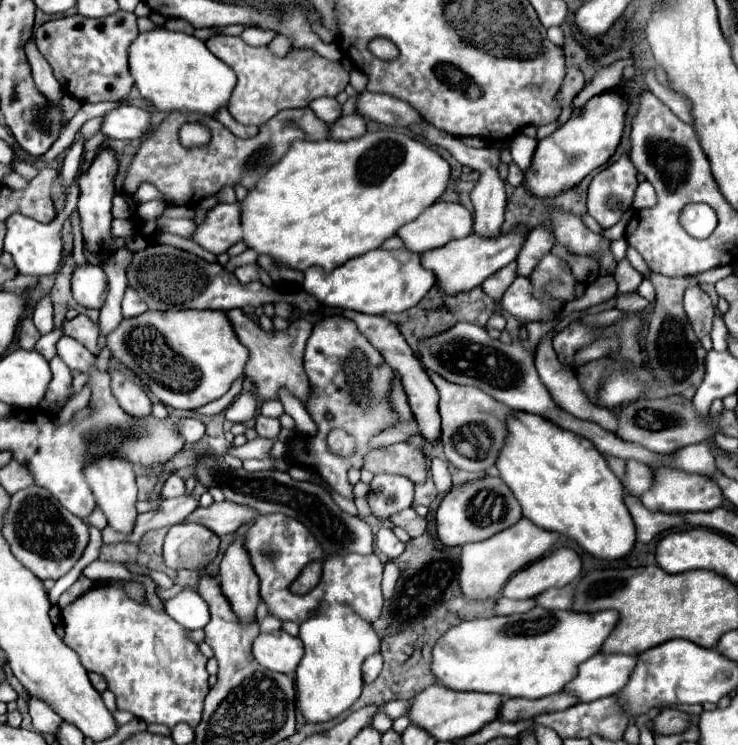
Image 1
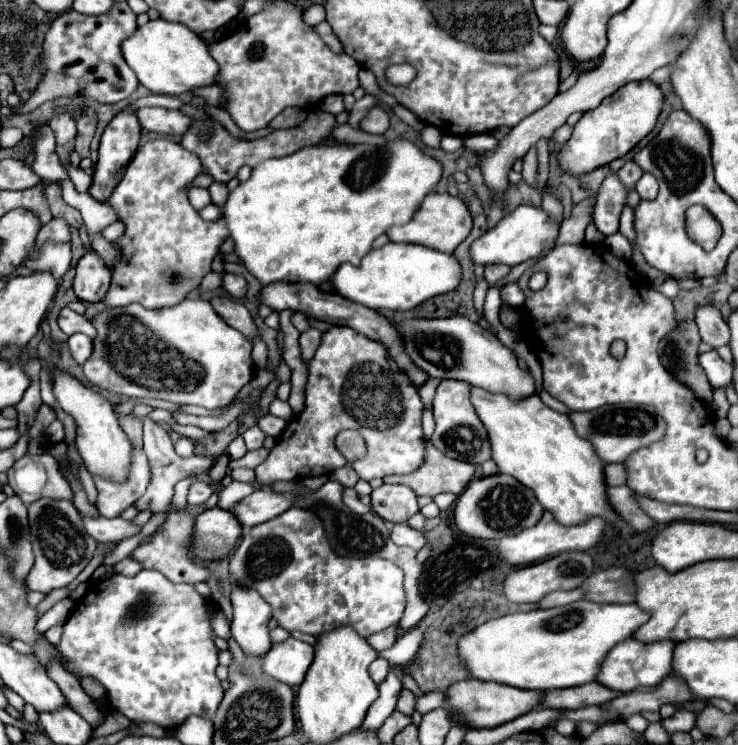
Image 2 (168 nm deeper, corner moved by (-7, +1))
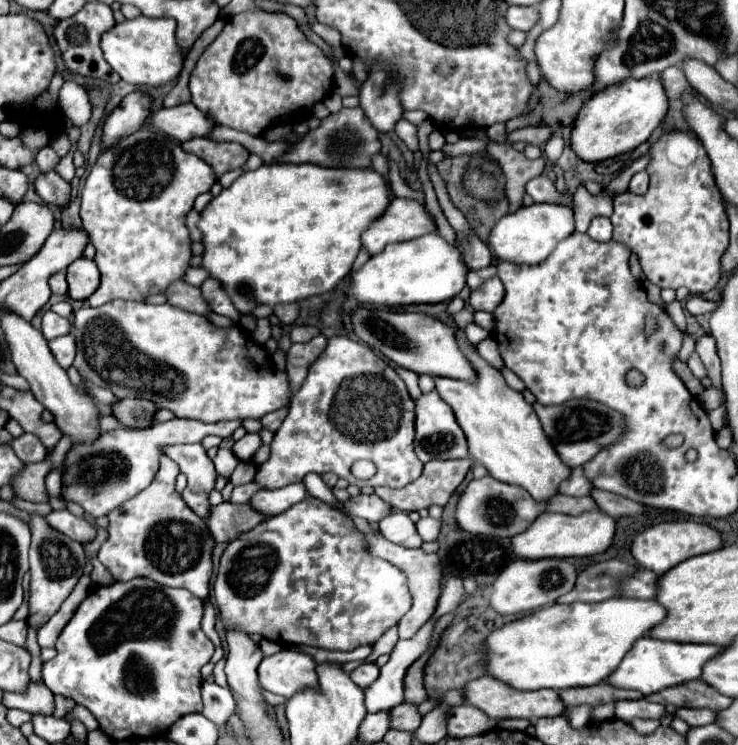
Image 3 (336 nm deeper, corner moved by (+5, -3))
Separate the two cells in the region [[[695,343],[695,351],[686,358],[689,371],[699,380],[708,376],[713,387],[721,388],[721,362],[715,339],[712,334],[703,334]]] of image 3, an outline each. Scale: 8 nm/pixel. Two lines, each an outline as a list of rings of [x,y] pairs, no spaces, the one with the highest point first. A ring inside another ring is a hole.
[[[703,334],[695,342],[695,353],[700,356],[707,370],[707,376],[712,380],[713,387],[721,388],[721,362],[717,353],[716,341],[712,334]]]
[[[695,352],[689,354],[688,358],[686,358],[686,362],[688,364],[689,371],[692,372],[694,377],[702,380],[707,376],[706,366],[704,366],[704,363],[701,362],[700,356]]]

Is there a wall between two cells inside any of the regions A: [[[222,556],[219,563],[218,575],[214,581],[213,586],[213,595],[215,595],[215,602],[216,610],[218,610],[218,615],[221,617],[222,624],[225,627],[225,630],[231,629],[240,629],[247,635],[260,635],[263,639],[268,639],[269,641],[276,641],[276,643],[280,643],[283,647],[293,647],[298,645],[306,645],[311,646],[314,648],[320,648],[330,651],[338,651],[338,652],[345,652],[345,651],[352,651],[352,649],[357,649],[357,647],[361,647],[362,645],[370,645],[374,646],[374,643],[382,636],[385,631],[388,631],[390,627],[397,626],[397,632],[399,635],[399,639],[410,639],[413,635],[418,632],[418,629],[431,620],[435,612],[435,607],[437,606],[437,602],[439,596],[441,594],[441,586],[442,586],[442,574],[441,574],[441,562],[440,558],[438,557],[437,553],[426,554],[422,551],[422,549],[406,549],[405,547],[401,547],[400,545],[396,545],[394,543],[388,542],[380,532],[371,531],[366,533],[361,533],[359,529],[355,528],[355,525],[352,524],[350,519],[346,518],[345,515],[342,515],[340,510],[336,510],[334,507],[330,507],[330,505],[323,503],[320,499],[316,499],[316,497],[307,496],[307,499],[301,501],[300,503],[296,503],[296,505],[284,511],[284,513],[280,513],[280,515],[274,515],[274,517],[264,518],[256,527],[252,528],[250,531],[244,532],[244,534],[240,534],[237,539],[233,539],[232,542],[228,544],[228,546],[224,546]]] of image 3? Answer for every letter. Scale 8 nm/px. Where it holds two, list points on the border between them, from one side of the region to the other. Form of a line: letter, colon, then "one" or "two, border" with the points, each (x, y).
A: two, border (362, 533), (364, 547), (371, 555), (391, 562), (404, 574), (411, 602), (397, 625)

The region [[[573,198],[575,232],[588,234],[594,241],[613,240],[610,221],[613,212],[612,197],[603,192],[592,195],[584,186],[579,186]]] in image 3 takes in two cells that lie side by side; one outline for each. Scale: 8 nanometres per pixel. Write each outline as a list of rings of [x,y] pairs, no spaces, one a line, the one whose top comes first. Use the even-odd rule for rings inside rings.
[[[579,186],[574,195],[572,212],[574,213],[575,232],[587,234],[591,219],[595,216],[612,216],[612,197],[600,192],[590,194],[584,186]]]
[[[604,216],[593,217],[587,234],[594,241],[608,242],[613,240],[613,226],[610,218]]]

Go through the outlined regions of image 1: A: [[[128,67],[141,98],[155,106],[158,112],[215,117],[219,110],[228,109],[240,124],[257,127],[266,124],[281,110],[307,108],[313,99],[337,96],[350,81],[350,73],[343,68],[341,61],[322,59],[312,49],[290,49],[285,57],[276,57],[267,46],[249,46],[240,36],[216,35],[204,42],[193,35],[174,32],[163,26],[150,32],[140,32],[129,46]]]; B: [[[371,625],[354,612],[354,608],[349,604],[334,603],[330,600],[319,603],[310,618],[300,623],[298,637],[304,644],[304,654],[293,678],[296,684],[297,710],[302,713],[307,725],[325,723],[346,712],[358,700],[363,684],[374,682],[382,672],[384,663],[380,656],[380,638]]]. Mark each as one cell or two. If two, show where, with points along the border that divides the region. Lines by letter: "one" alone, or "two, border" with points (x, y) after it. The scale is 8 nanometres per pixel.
A: two, border (205, 42), (204, 45), (236, 75), (236, 81), (232, 93), (227, 100), (226, 108)
B: two, border (379, 653), (370, 654), (362, 662), (361, 679), (364, 682)

